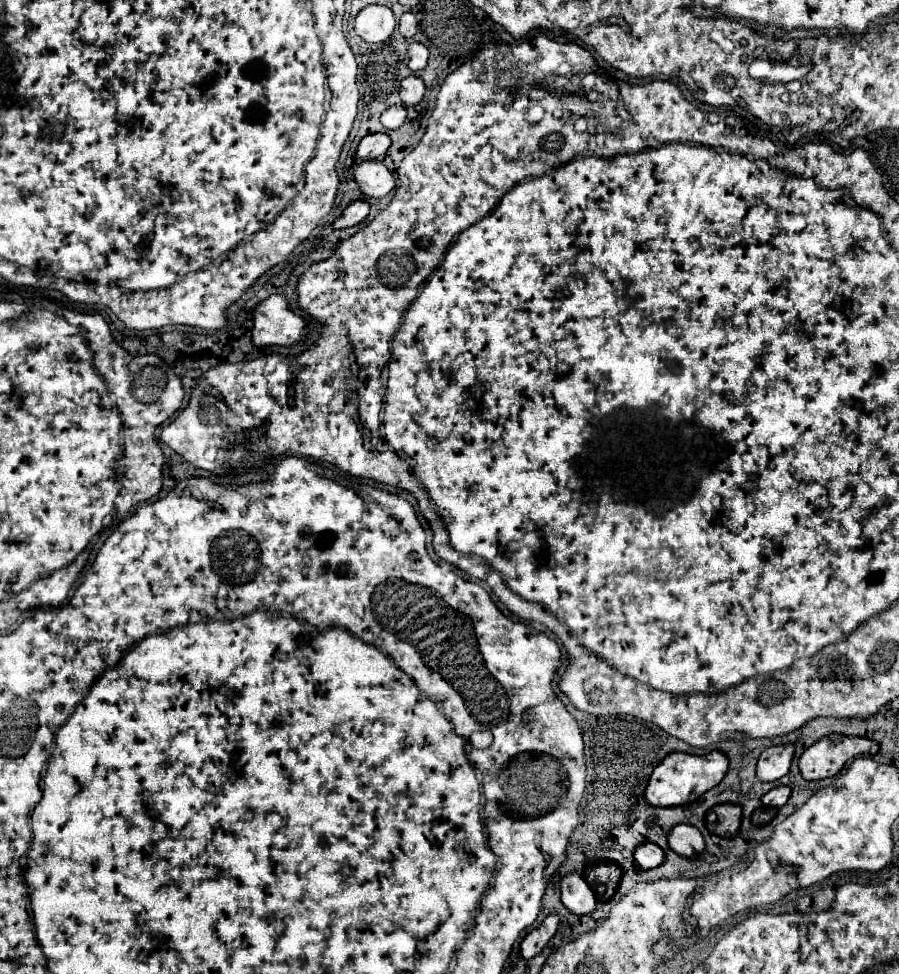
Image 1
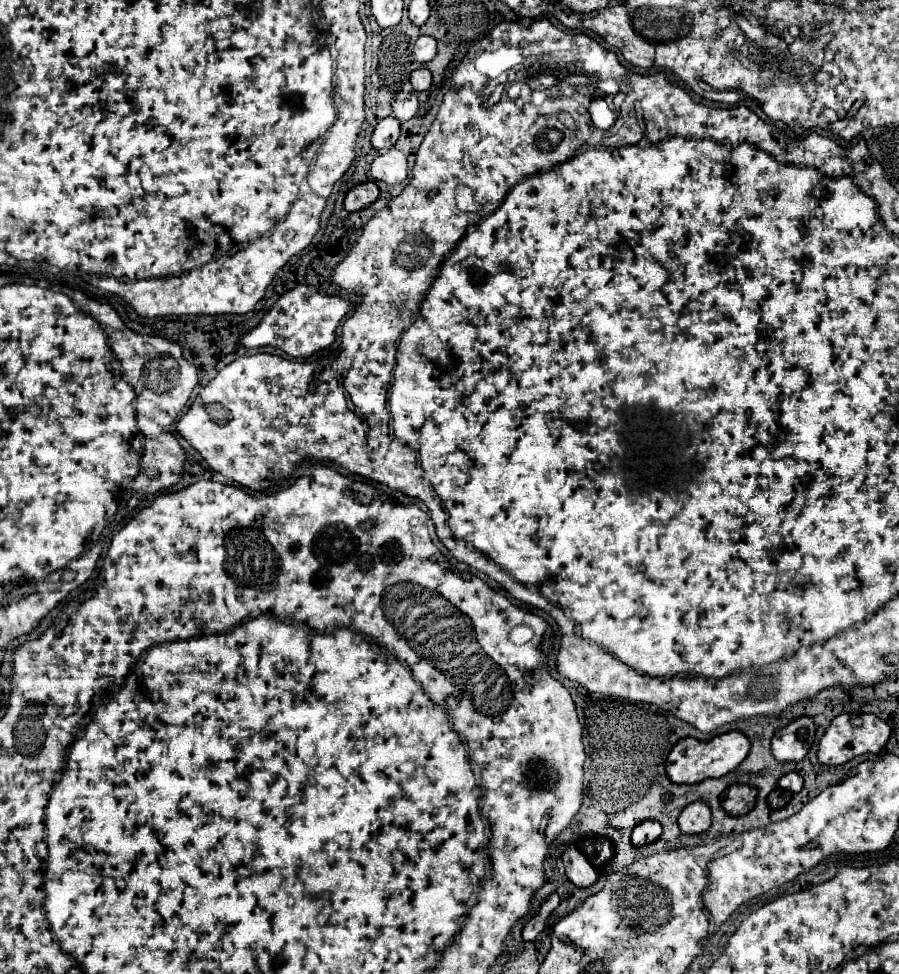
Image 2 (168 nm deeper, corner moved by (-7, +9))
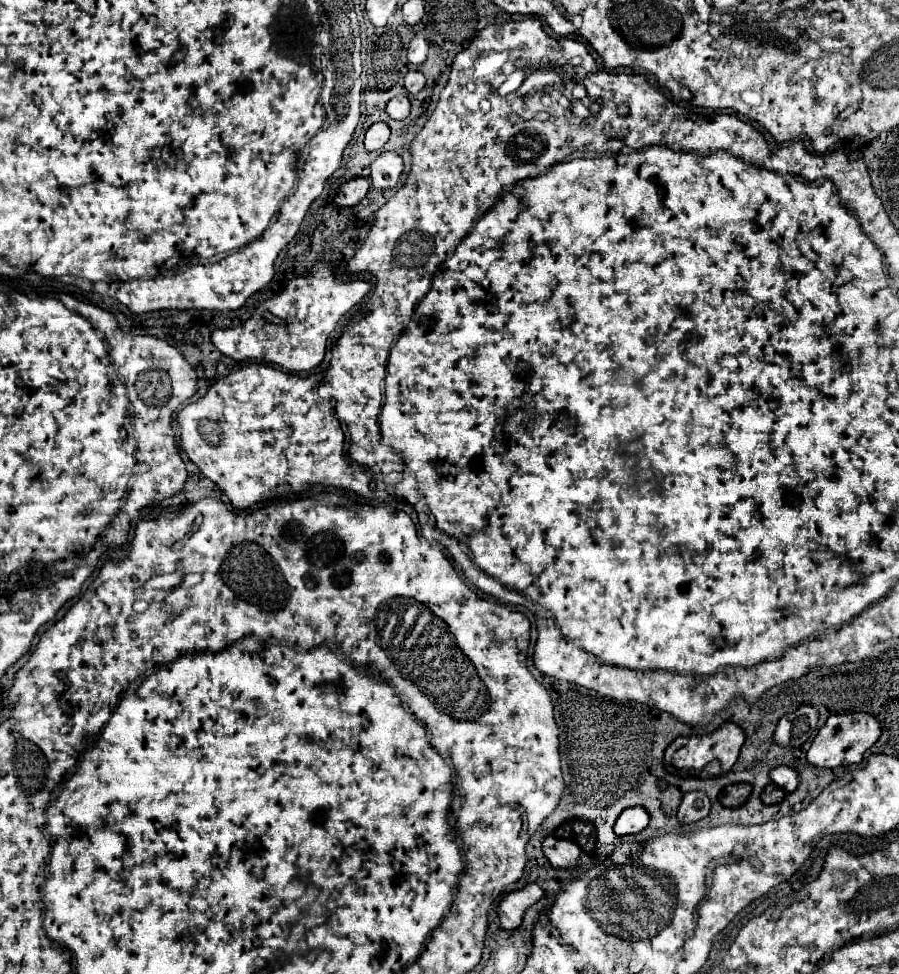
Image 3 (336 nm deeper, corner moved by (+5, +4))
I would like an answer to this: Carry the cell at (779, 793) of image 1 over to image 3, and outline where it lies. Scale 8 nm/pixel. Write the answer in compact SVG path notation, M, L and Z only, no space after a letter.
M780 765L780 767L772 769L770 779L772 779L778 787L782 787L786 793L792 793L792 791L798 787L798 783L800 783L798 771L792 769L792 767L788 767L788 765Z

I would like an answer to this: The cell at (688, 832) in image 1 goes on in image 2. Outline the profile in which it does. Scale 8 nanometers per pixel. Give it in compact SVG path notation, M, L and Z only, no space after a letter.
M694 802L678 816L680 830L684 834L702 834L710 828L710 808L706 802Z

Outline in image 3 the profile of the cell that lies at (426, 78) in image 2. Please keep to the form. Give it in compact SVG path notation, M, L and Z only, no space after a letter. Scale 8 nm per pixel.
M410 71L410 73L406 75L404 87L406 87L406 91L408 91L408 93L416 95L424 85L426 85L426 77L424 77L420 71Z

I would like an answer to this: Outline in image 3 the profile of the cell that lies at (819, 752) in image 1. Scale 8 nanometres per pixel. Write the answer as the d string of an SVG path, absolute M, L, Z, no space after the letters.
M848 713L848 715L832 715L826 725L818 731L812 747L808 749L808 761L816 767L840 767L860 763L866 749L870 749L880 737L880 723L876 717L868 713Z

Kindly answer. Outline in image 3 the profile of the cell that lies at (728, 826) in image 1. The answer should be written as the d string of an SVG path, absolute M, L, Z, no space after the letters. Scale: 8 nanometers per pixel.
M734 783L722 789L720 793L720 803L724 807L740 807L750 795L750 785L748 783Z

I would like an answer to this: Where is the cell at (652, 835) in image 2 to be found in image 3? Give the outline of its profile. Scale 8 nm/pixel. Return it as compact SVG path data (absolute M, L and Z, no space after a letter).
M636 805L632 809L624 809L624 813L620 813L620 817L616 819L614 833L616 835L634 835L634 833L640 833L648 825L648 821L650 821L650 817L648 817L644 807Z

